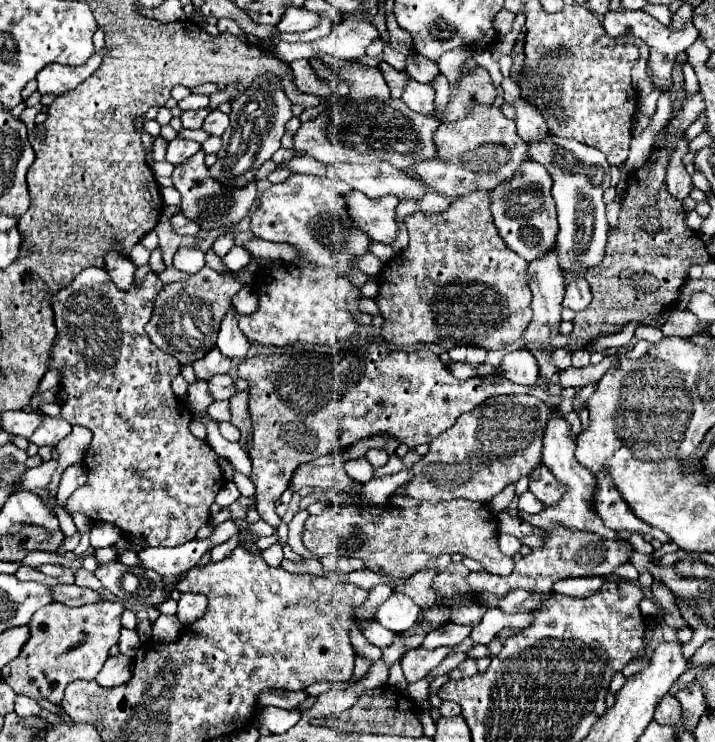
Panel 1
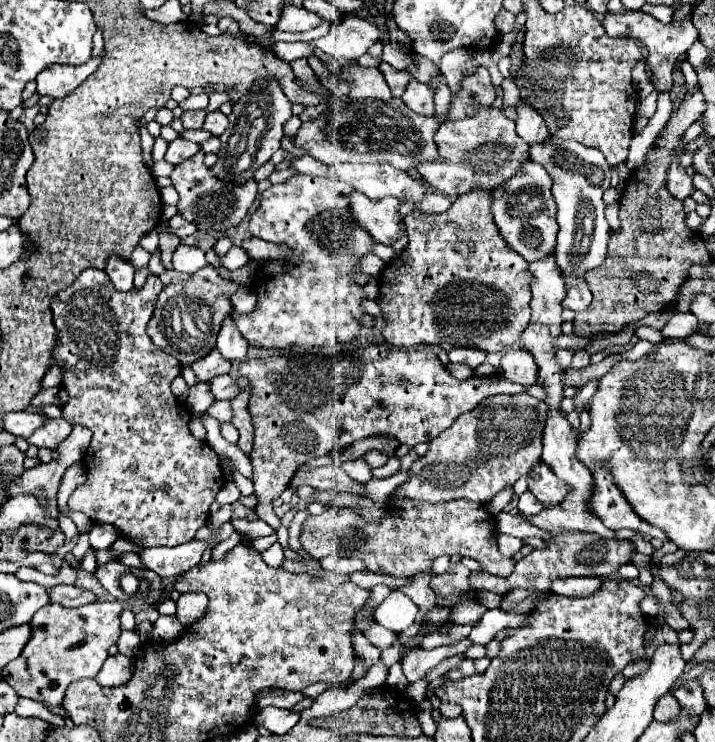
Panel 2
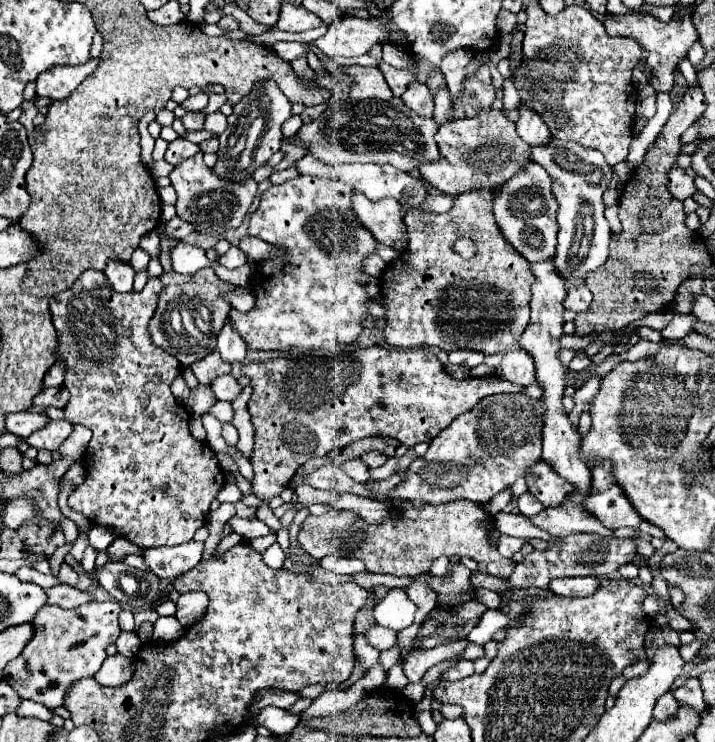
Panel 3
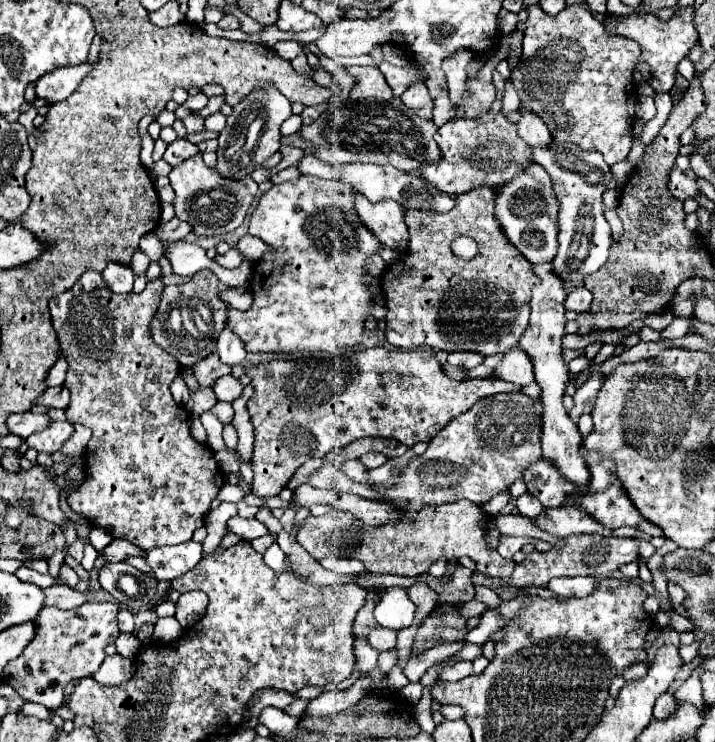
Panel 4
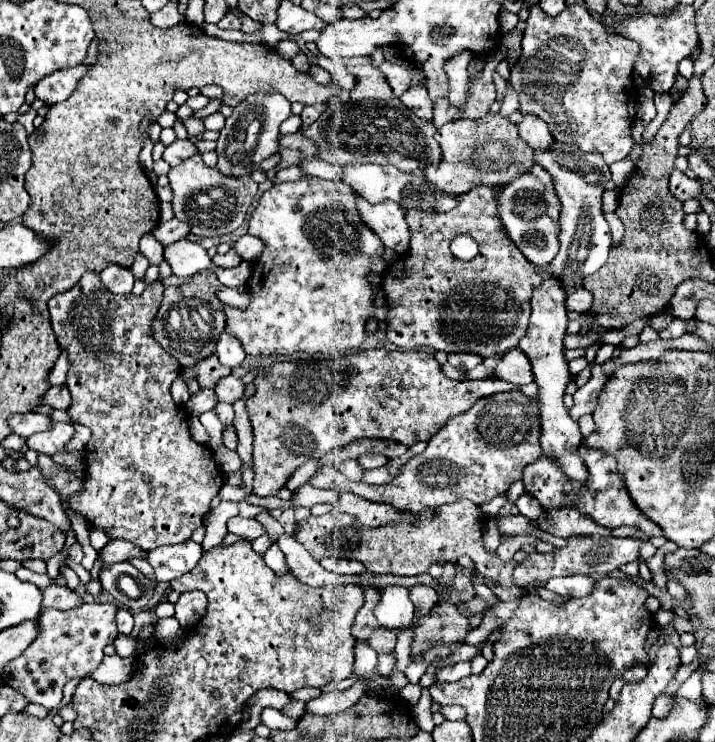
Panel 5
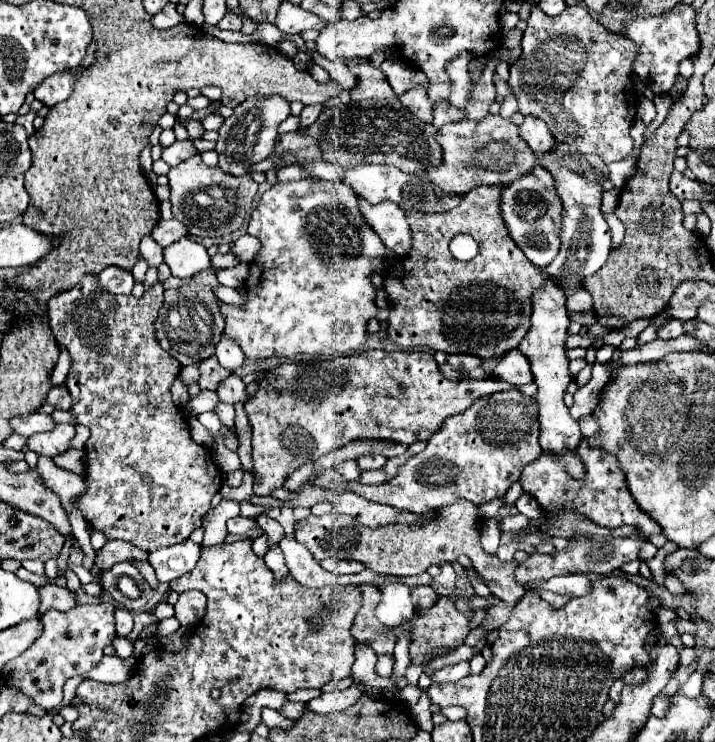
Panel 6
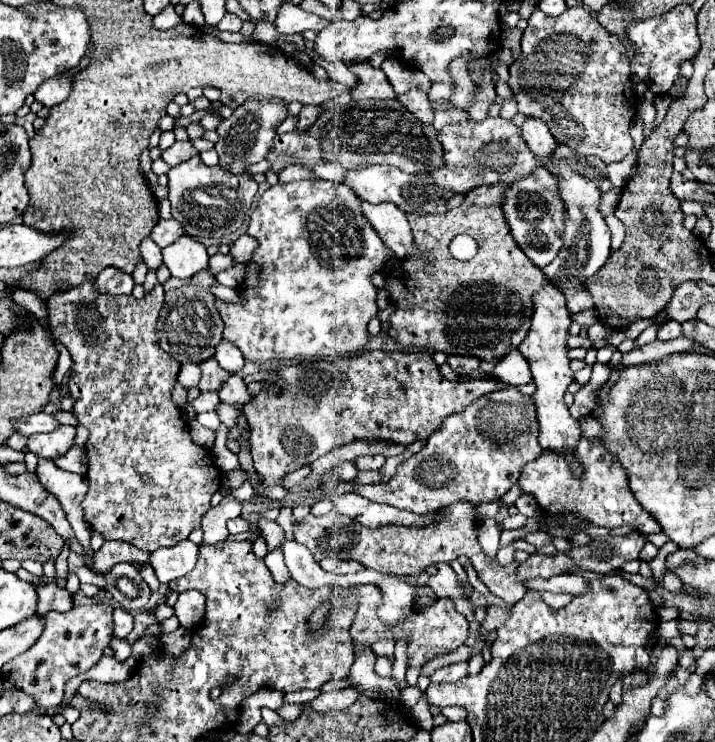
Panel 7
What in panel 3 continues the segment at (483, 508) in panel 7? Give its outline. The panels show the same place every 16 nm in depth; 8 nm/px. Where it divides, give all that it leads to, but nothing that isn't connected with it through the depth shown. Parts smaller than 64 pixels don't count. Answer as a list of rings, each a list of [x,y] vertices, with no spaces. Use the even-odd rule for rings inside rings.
[[[510,488],[508,490],[504,490],[504,492],[500,492],[500,494],[496,494],[488,504],[484,504],[482,508],[484,508],[484,512],[486,514],[490,514],[490,516],[496,516],[498,512],[502,512],[504,508],[506,508],[506,504],[512,500],[512,494],[510,494]]]

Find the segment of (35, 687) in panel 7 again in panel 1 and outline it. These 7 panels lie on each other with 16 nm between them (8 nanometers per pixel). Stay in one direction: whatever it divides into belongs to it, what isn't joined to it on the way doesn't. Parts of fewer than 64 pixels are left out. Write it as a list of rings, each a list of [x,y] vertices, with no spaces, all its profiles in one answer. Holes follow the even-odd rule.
[[[94,602],[78,608],[64,608],[64,604],[48,604],[40,608],[30,620],[30,640],[24,644],[18,658],[8,662],[2,678],[14,688],[16,694],[32,700],[44,698],[58,706],[64,690],[74,680],[92,680],[104,666],[110,646],[120,638],[122,602]]]

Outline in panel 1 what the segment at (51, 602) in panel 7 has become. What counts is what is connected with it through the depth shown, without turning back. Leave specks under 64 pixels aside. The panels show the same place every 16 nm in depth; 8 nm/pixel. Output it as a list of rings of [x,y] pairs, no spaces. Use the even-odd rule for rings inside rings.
[[[60,584],[60,586],[54,586],[52,588],[52,602],[60,602],[64,606],[84,606],[84,604],[90,604],[90,602],[98,602],[100,596],[90,590],[90,588],[80,588],[80,586],[66,586],[66,584]]]

